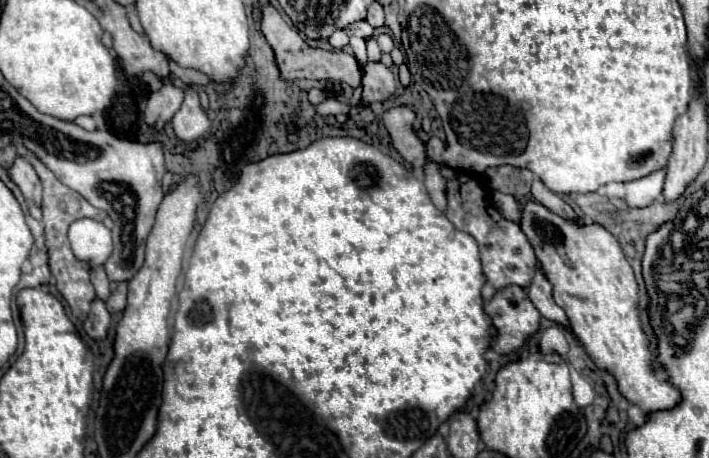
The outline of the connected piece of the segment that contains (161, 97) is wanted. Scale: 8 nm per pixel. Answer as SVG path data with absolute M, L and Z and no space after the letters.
M163 85L159 91L151 93L145 107L145 123L155 131L161 131L177 113L183 103L183 91L173 85Z

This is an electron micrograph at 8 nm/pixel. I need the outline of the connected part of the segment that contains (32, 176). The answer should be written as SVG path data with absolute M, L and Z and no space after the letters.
M19 157L9 173L15 185L21 189L25 201L33 201L39 205L41 203L41 181L37 173L33 171L33 167L23 157Z

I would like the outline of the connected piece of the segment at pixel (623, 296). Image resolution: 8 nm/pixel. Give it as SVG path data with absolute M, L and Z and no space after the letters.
M537 201L521 211L521 229L553 283L555 303L565 309L579 343L599 369L615 377L621 395L639 405L645 417L679 405L681 391L653 371L649 339L639 315L639 285L617 239L601 225L579 227L575 221L565 221Z

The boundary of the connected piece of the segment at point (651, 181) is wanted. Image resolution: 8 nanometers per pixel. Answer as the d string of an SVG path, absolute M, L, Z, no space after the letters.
M653 171L651 175L639 179L639 181L631 181L625 183L625 197L623 201L629 207L647 207L653 201L661 199L661 191L663 191L663 181L665 181L665 171Z

